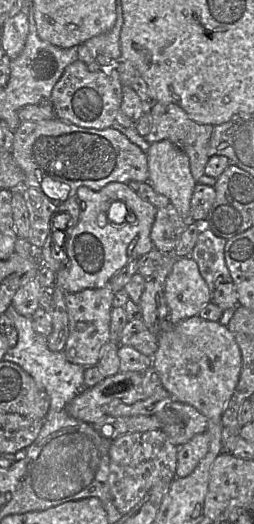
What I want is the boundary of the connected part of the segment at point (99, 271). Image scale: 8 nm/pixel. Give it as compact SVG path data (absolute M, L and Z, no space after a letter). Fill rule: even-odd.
M112 182L99 191L81 186L77 190L77 197L81 205L78 224L72 229L68 240L67 265L56 273L55 286L62 288L65 293L76 293L89 288L102 288L109 284L110 279L125 265L139 259L154 248L151 240L151 228L155 220L157 208L143 200L128 184ZM122 201L129 209L130 216L125 223L114 224L108 220L108 211L114 202Z

